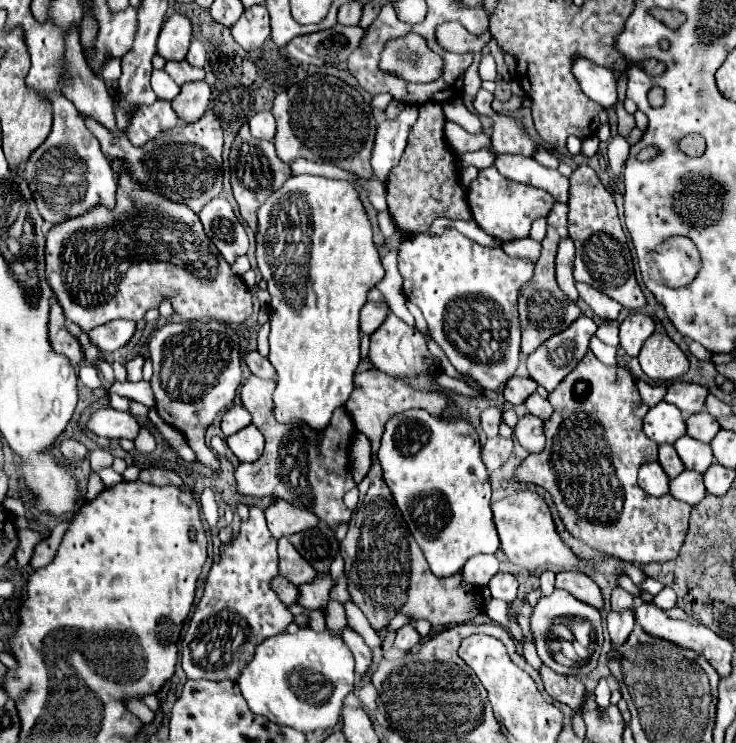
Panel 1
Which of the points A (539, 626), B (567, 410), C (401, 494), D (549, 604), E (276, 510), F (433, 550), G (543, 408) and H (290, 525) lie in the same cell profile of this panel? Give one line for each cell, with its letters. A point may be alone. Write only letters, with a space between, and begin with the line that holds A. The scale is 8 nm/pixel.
A D
B
C F
E H
G

